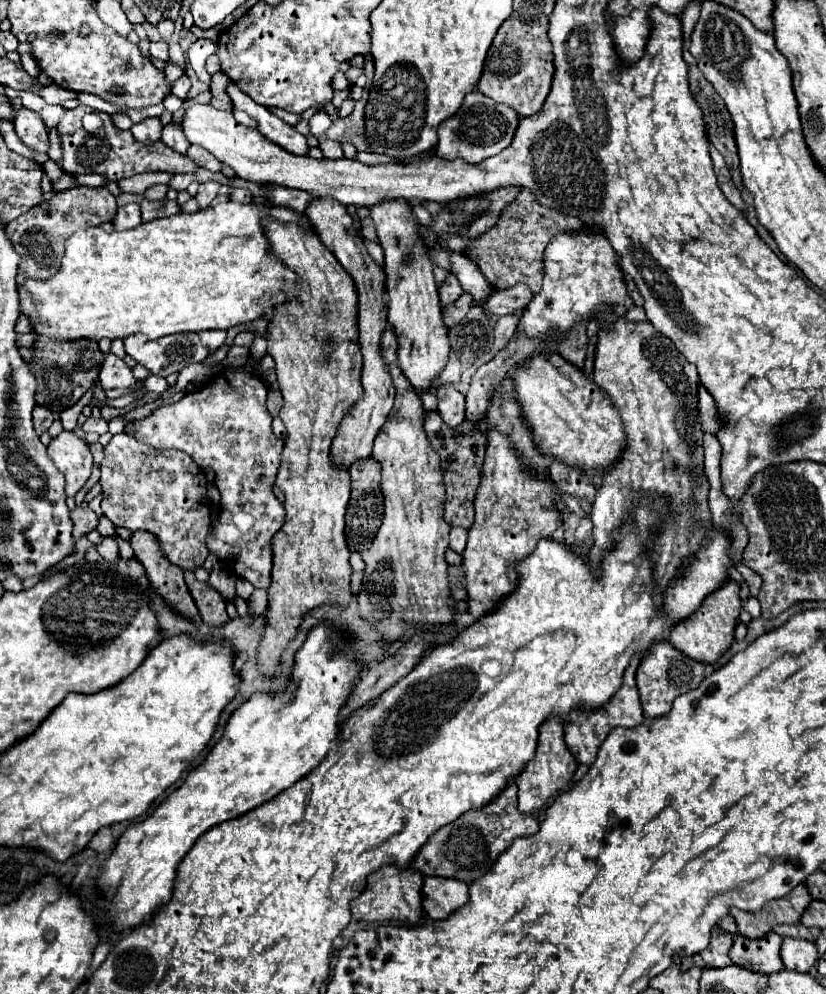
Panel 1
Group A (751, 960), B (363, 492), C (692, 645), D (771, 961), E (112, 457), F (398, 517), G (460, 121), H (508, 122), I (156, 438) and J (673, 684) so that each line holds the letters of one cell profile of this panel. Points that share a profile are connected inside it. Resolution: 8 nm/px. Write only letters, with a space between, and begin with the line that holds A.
A D
B
C
E
F
G H
I
J

